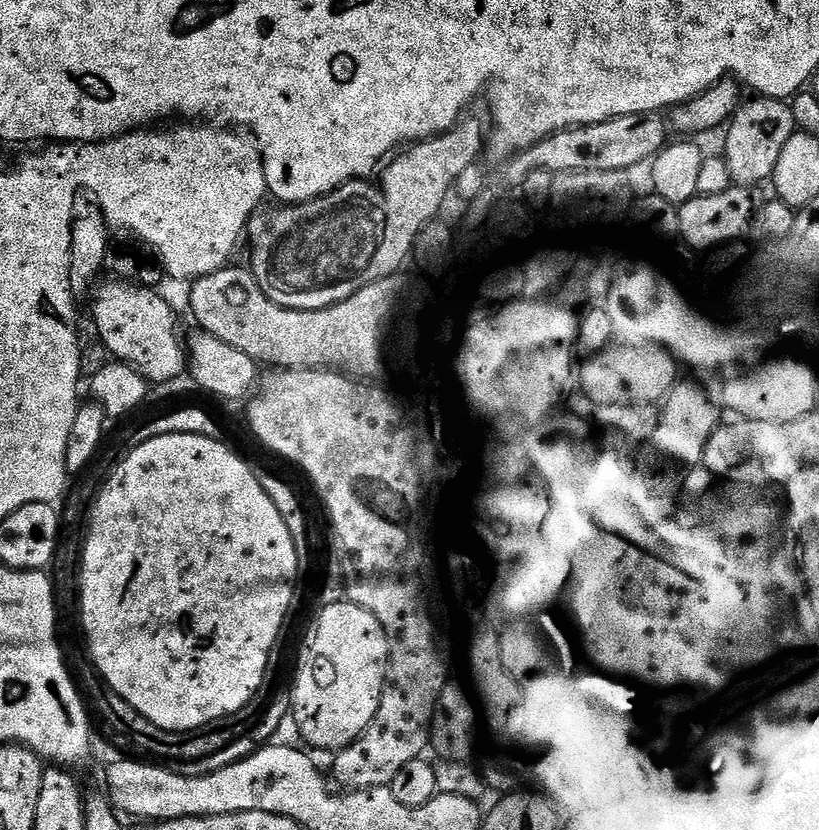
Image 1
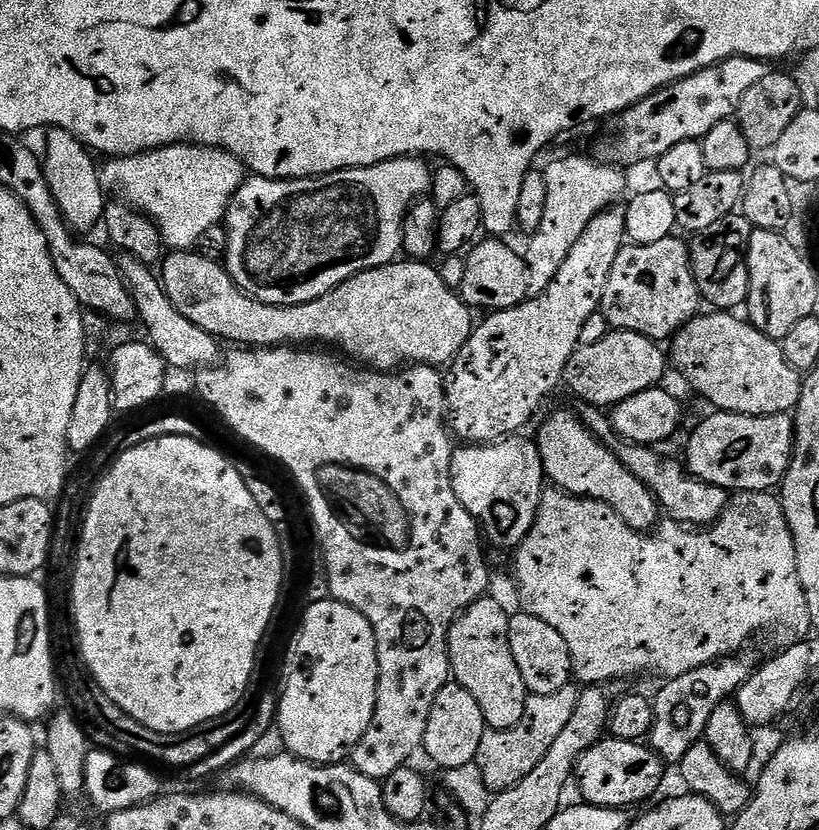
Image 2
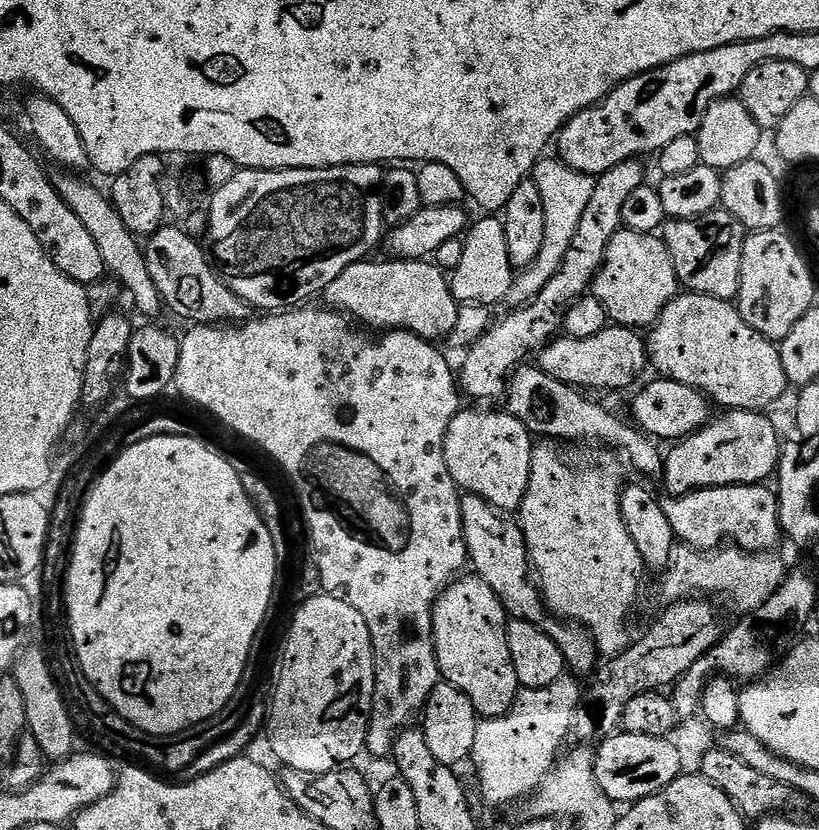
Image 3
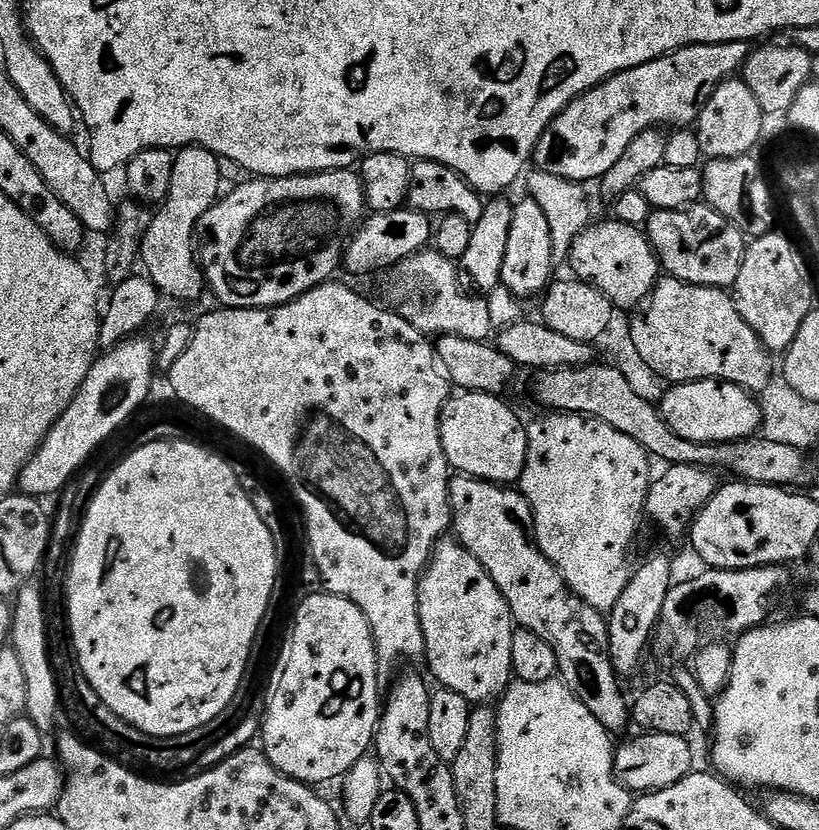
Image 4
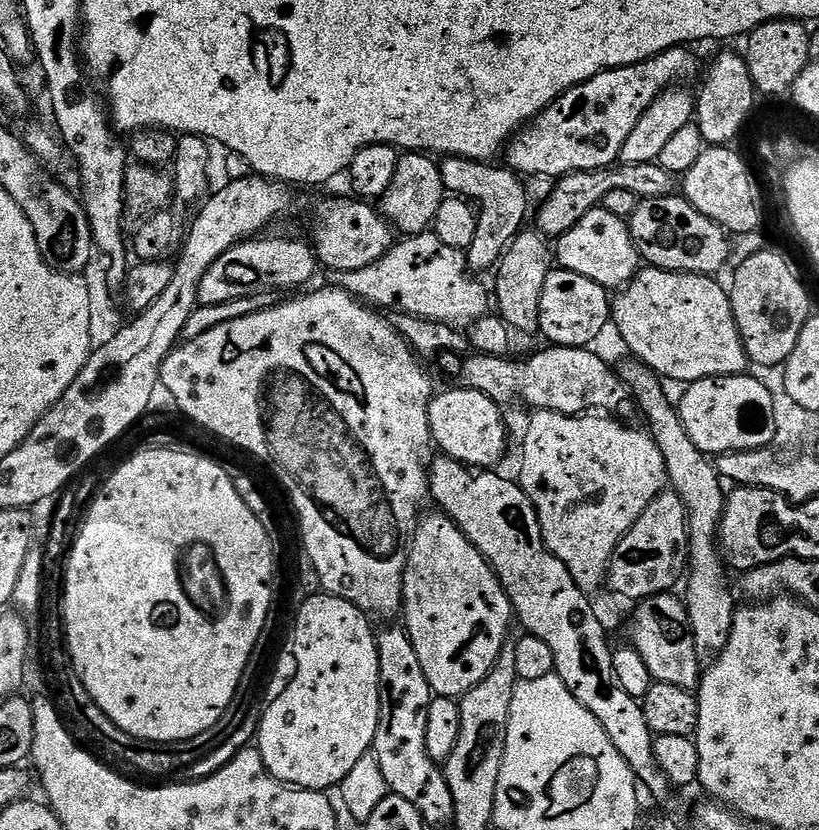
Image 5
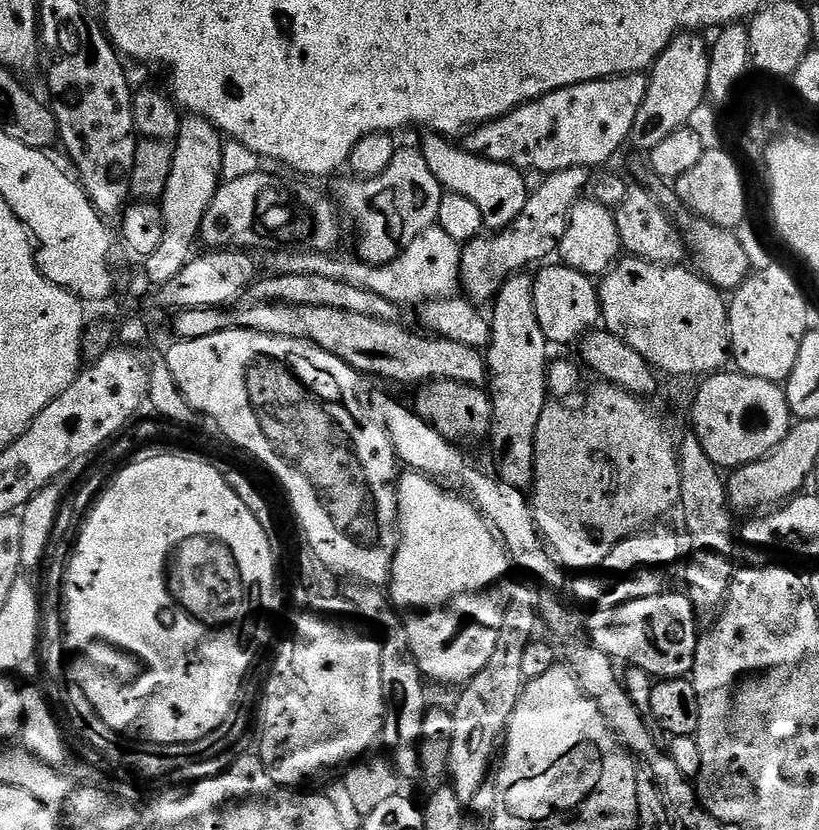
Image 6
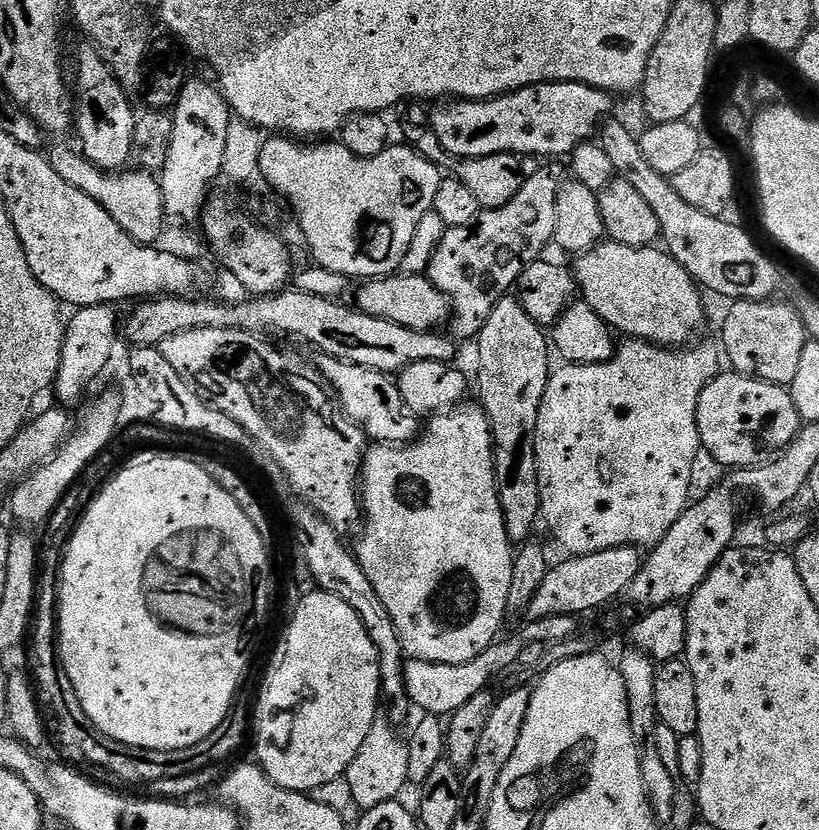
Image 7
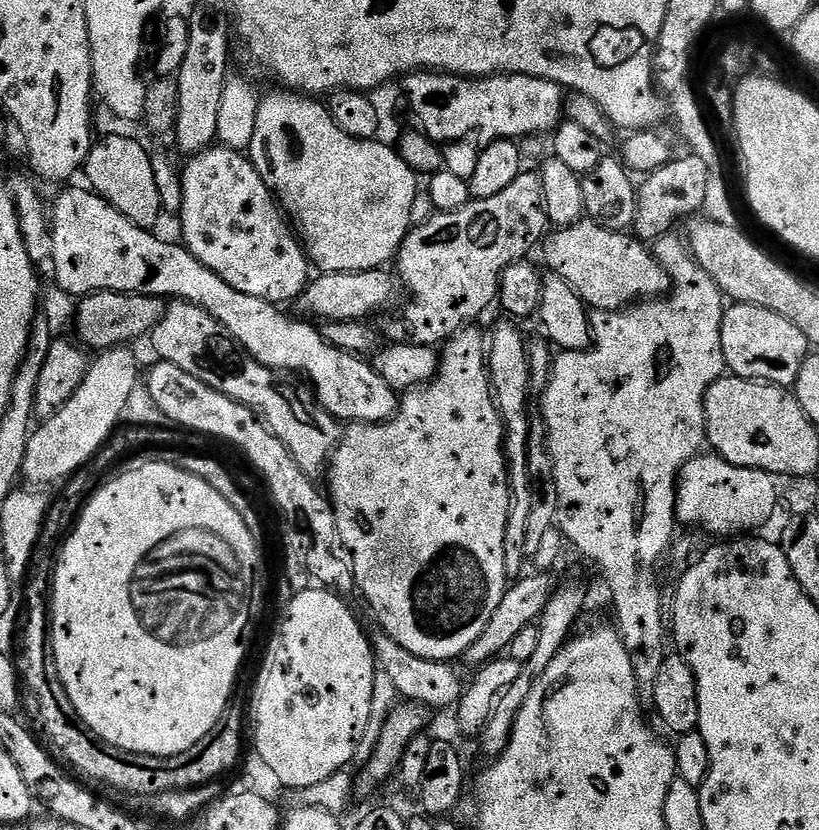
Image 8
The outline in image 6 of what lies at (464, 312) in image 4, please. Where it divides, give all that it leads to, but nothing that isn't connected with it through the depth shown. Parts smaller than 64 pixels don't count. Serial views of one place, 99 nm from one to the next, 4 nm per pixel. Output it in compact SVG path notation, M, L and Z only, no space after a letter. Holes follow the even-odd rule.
M432 225L418 234L413 242L401 249L399 255L388 264L368 264L358 258L338 258L327 252L310 252L292 248L269 249L259 257L261 271L265 275L315 274L334 281L349 282L364 290L371 290L382 298L389 298L401 306L421 304L425 300L441 299L453 295L460 283L460 249L461 245L442 230L440 225Z

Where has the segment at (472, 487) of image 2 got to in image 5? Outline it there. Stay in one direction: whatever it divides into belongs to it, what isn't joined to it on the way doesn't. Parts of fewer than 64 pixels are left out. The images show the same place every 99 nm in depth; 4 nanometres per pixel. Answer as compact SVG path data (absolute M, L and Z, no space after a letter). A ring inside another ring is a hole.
M452 386L449 392L437 391L432 397L430 414L430 430L435 447L445 456L468 465L477 470L492 470L497 467L496 463L504 456L508 448L508 428L504 425L504 416L501 405L494 403L486 394L475 392L472 388Z

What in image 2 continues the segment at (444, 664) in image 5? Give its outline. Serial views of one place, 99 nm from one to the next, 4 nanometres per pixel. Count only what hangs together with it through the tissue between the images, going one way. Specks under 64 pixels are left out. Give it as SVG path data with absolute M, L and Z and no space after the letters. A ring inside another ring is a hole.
M475 600L456 621L448 627L448 667L455 683L461 684L478 702L482 718L489 729L505 732L518 726L526 710L530 695L522 670L514 662L508 641L509 613L496 600Z

